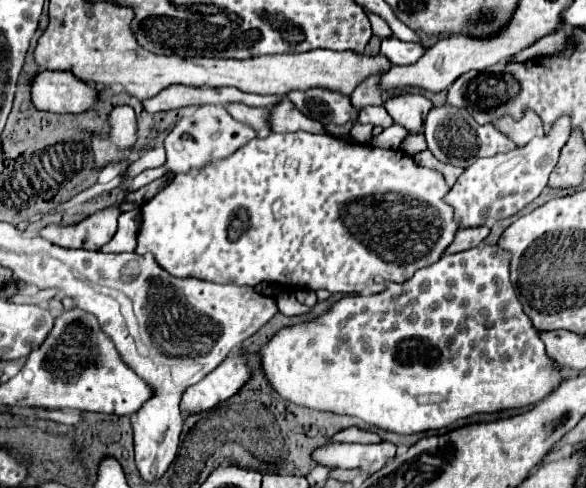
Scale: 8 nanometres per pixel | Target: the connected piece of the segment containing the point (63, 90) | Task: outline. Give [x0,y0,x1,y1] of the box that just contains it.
[31,71,97,113]

